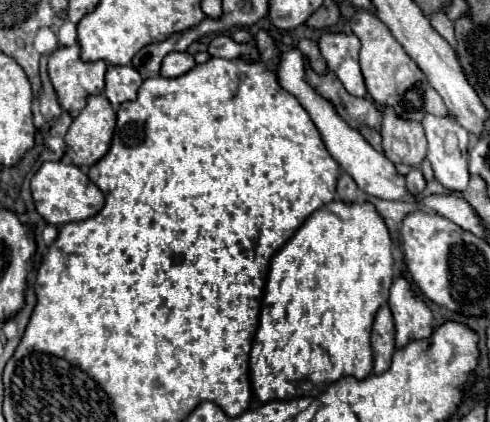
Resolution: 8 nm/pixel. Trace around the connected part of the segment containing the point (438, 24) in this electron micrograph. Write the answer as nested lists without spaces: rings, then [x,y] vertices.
[[[434,14],[434,16],[430,16],[430,24],[432,24],[432,28],[454,48],[454,42],[456,42],[456,38],[454,38],[454,24],[452,24],[444,14]]]

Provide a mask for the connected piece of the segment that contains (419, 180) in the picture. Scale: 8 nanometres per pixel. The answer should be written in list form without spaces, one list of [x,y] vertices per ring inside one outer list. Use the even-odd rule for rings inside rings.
[[[412,168],[412,170],[408,172],[408,176],[406,176],[406,190],[408,190],[410,194],[418,196],[424,188],[426,188],[426,180],[424,180],[422,172],[420,172],[418,168]]]

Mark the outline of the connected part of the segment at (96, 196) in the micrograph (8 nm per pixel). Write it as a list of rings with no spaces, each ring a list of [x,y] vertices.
[[[44,162],[40,170],[34,174],[30,182],[32,198],[36,212],[54,226],[62,226],[66,222],[74,220],[86,220],[98,214],[104,206],[104,194],[94,186],[94,182],[74,164],[64,164],[64,162]]]

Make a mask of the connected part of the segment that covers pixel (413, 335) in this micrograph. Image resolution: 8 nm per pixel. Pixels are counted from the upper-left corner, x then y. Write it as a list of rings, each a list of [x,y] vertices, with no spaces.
[[[396,278],[390,288],[388,300],[396,324],[396,348],[402,348],[412,340],[430,338],[432,312],[420,298],[416,298],[408,280]]]

